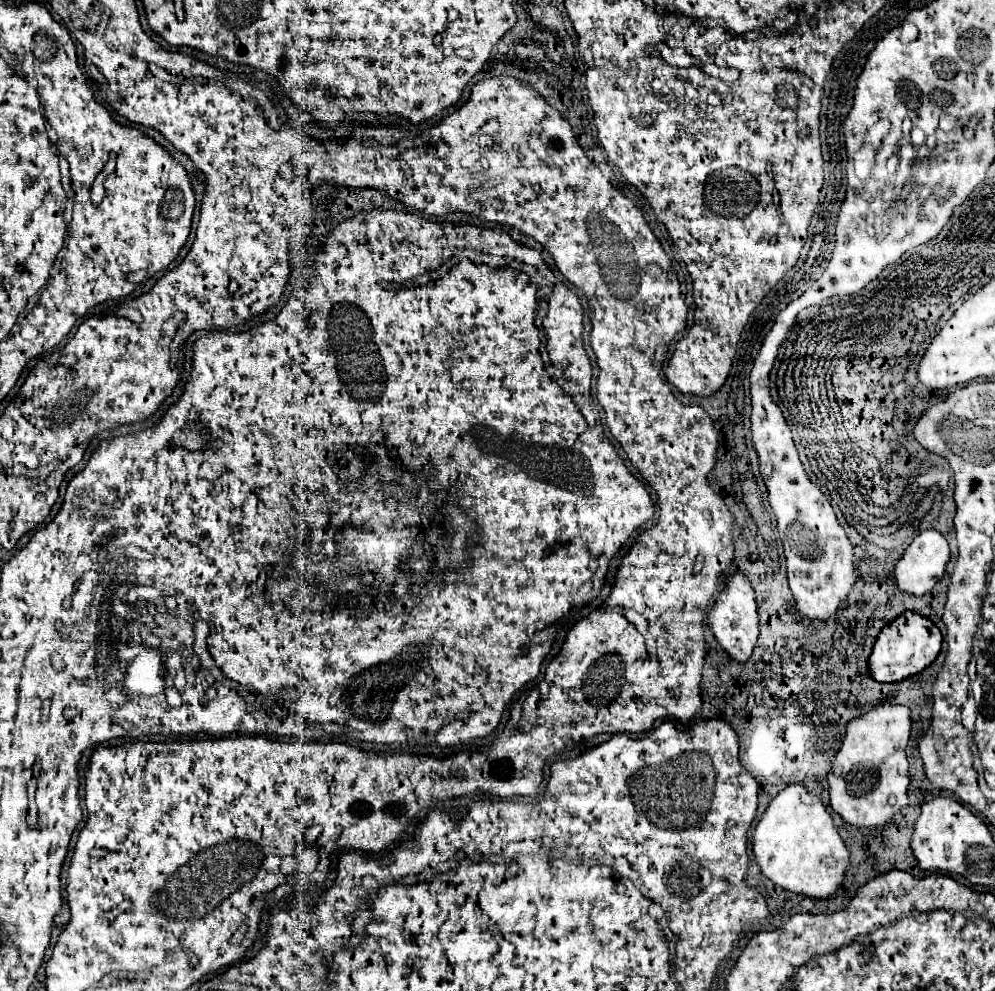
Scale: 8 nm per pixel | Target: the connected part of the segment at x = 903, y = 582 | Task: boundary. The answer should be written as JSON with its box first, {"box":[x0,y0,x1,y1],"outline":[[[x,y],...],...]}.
{"box":[894,530,950,596],"outline":[[[926,530],[914,538],[894,568],[896,586],[902,592],[924,596],[942,578],[950,560],[946,538],[936,530]]]}

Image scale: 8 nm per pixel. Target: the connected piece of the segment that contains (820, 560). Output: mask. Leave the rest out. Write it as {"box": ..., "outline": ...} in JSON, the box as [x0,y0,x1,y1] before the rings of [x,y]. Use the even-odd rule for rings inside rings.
{"box":[750,326,856,620],"outline":[[[772,326],[772,330],[768,332],[768,336],[762,342],[760,354],[754,360],[754,368],[750,372],[750,394],[752,403],[752,414],[750,414],[750,440],[752,446],[758,454],[758,464],[760,464],[760,476],[764,478],[764,484],[768,488],[768,502],[776,514],[776,528],[784,546],[784,556],[786,556],[786,566],[788,566],[788,582],[790,582],[790,590],[794,594],[796,600],[796,608],[802,616],[810,618],[810,620],[822,620],[824,616],[832,616],[838,608],[838,604],[848,596],[850,588],[856,582],[854,576],[854,560],[852,560],[852,546],[850,540],[844,532],[844,528],[838,524],[836,514],[828,502],[828,498],[820,492],[820,488],[816,484],[810,482],[800,458],[798,458],[798,450],[794,446],[792,440],[792,432],[786,424],[782,410],[774,404],[774,400],[770,398],[770,370],[774,366],[778,348],[782,344],[786,336],[786,326]]]}

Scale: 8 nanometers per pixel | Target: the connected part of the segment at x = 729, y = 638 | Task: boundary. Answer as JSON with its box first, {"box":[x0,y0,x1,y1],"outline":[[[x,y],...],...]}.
{"box":[706,570,758,664],"outline":[[[736,570],[728,576],[726,588],[718,594],[712,610],[708,612],[706,624],[710,626],[714,638],[722,646],[722,650],[736,662],[744,664],[752,658],[752,652],[756,648],[758,640],[758,606],[756,606],[756,594],[754,588],[750,586],[748,576],[742,570]]]}

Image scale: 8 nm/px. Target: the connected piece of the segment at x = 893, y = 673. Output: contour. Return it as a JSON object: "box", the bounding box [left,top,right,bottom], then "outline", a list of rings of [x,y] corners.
{"box":[868,612,942,682],"outline":[[[904,612],[880,630],[872,654],[868,658],[868,672],[878,682],[906,680],[922,672],[926,666],[930,666],[938,656],[940,646],[942,646],[942,634],[928,618],[920,616],[918,612]]]}

